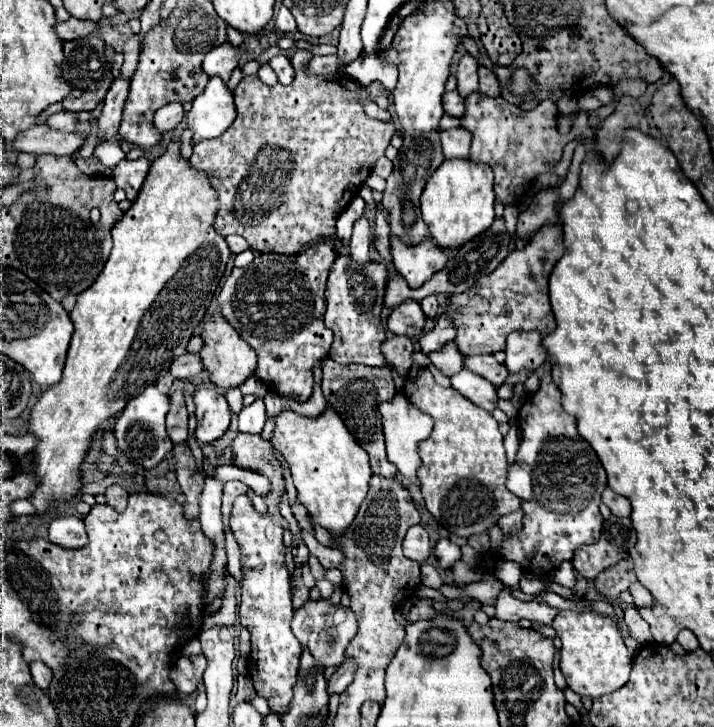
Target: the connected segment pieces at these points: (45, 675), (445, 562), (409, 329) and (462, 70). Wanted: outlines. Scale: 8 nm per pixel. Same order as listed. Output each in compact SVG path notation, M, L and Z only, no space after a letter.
M37 660L37 662L31 662L29 666L31 666L31 674L33 674L35 684L37 684L39 688L47 690L47 688L49 688L49 684L51 684L51 678L53 678L53 674L51 674L49 666L47 666L47 664L43 664L43 662L39 662L39 660Z
M447 538L439 540L439 542L435 544L433 552L435 552L435 556L437 556L441 568L451 568L451 566L461 558L461 550L459 550L459 546L453 544L453 542L449 542Z
M407 300L407 302L399 304L397 308L393 308L393 312L387 320L387 328L393 334L405 334L409 338L421 336L423 324L425 324L425 314L423 314L419 302L413 302L413 300Z
M465 54L457 66L457 90L465 98L479 90L479 78L477 78L477 60L471 54Z

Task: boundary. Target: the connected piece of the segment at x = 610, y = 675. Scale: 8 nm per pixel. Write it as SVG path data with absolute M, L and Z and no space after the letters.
M561 610L559 616L551 624L563 642L561 648L561 672L567 680L567 686L579 696L599 698L619 690L629 680L631 672L631 652L627 650L621 634L617 632L617 624L613 618L597 614L597 612L569 612Z

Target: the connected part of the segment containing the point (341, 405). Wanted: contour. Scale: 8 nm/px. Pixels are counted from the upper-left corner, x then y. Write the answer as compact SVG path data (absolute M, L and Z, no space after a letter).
M331 358L323 360L323 394L331 408L339 412L345 426L353 434L353 438L361 444L361 448L367 450L371 458L371 470L377 476L393 478L397 474L397 468L387 460L385 454L385 442L383 442L383 426L381 426L381 414L379 404L385 400L391 400L395 396L395 384L391 376L391 368L385 364L381 368L367 368L361 364L337 364Z

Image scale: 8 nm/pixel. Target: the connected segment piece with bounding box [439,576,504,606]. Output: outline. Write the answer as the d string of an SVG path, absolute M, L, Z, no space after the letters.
M485 576L479 582L469 583L464 586L441 586L439 592L447 600L468 595L479 600L482 604L493 606L503 588L502 582L494 576Z

